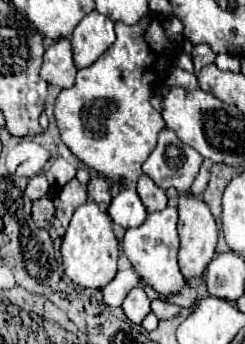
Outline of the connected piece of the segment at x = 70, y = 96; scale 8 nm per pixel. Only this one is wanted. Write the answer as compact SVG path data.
M145 16L135 26L117 22L115 34L117 40L113 42L113 46L95 64L77 72L75 86L69 90L61 90L55 102L55 118L61 132L61 140L81 162L97 170L107 180L129 186L135 184L141 176L141 164L151 154L153 146L157 144L157 134L165 126L161 114L155 108L151 108L149 96L151 86L155 86L155 82L159 82L165 76L171 58L175 58L177 54L179 44L167 40L161 20L157 16Z

